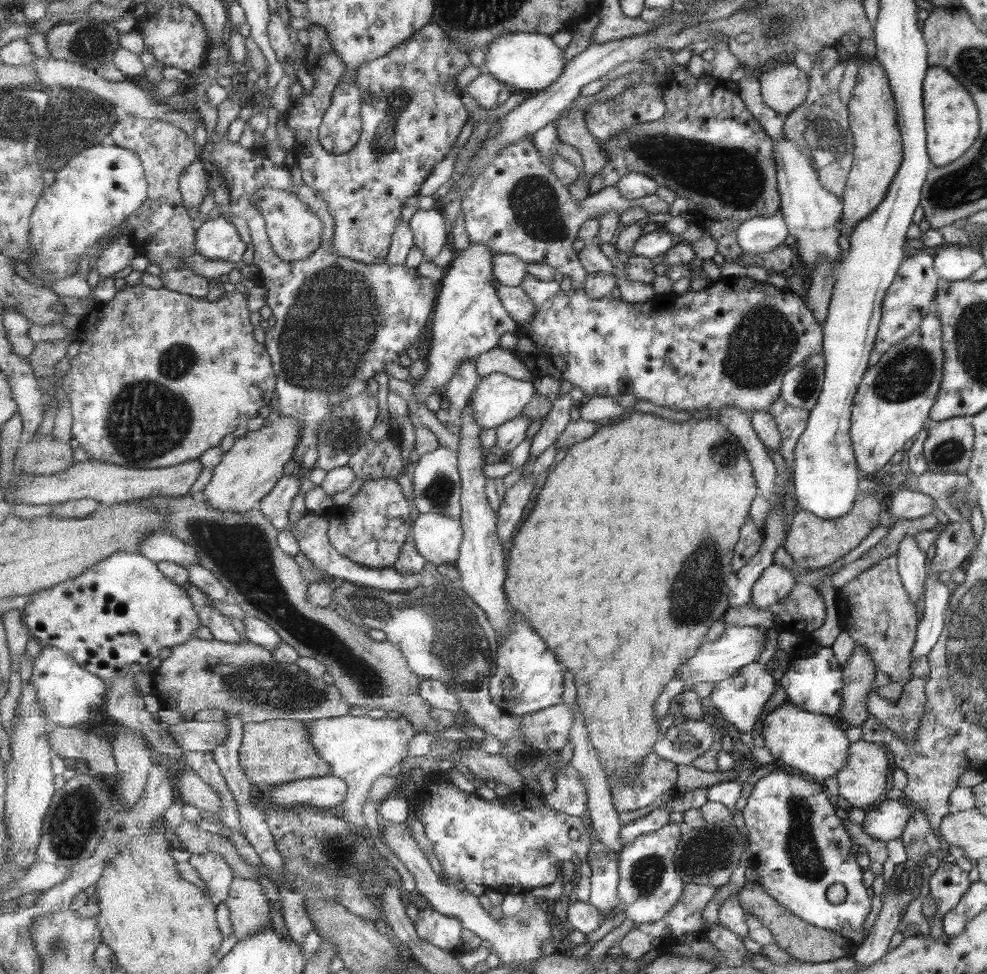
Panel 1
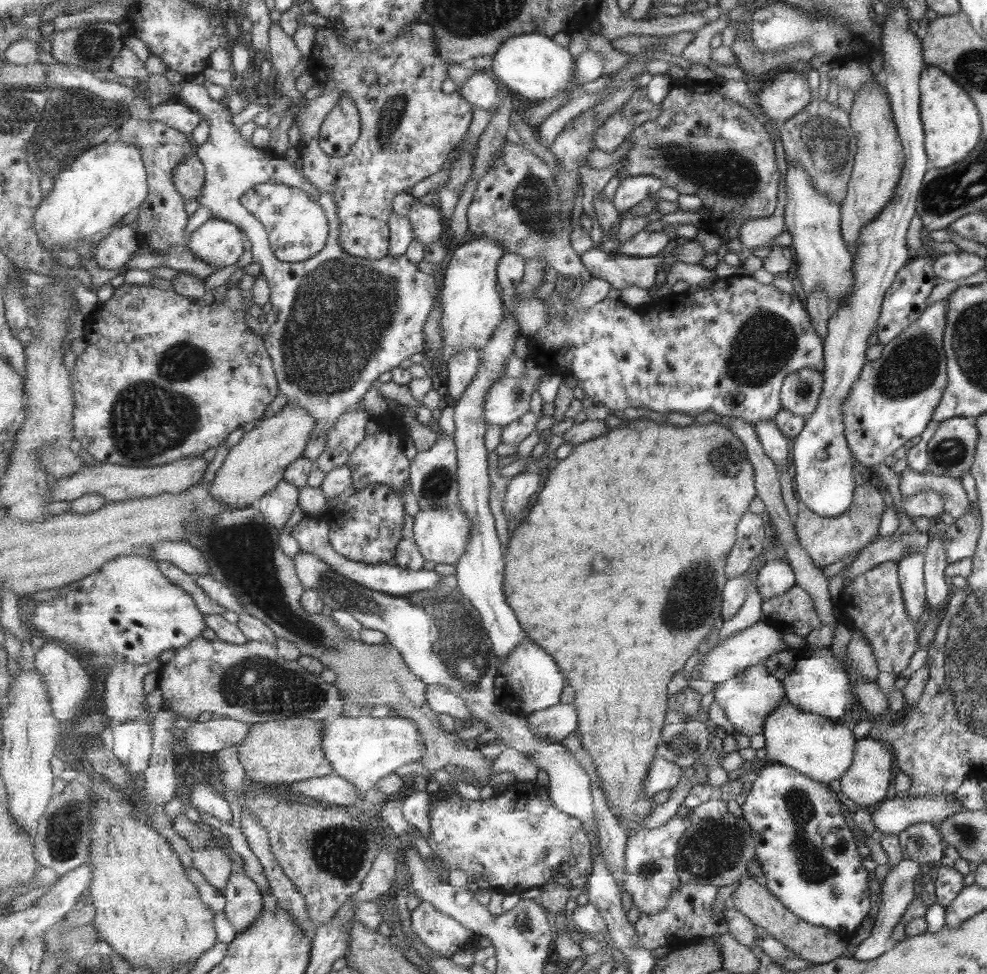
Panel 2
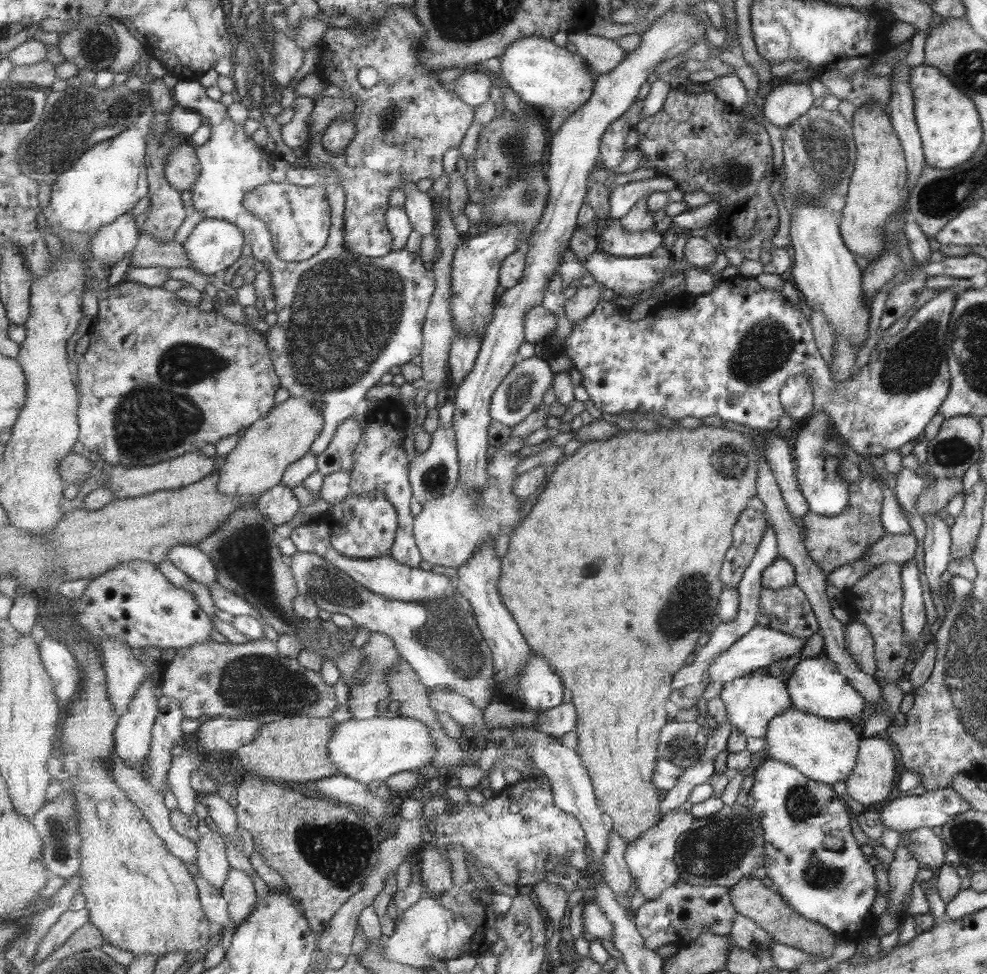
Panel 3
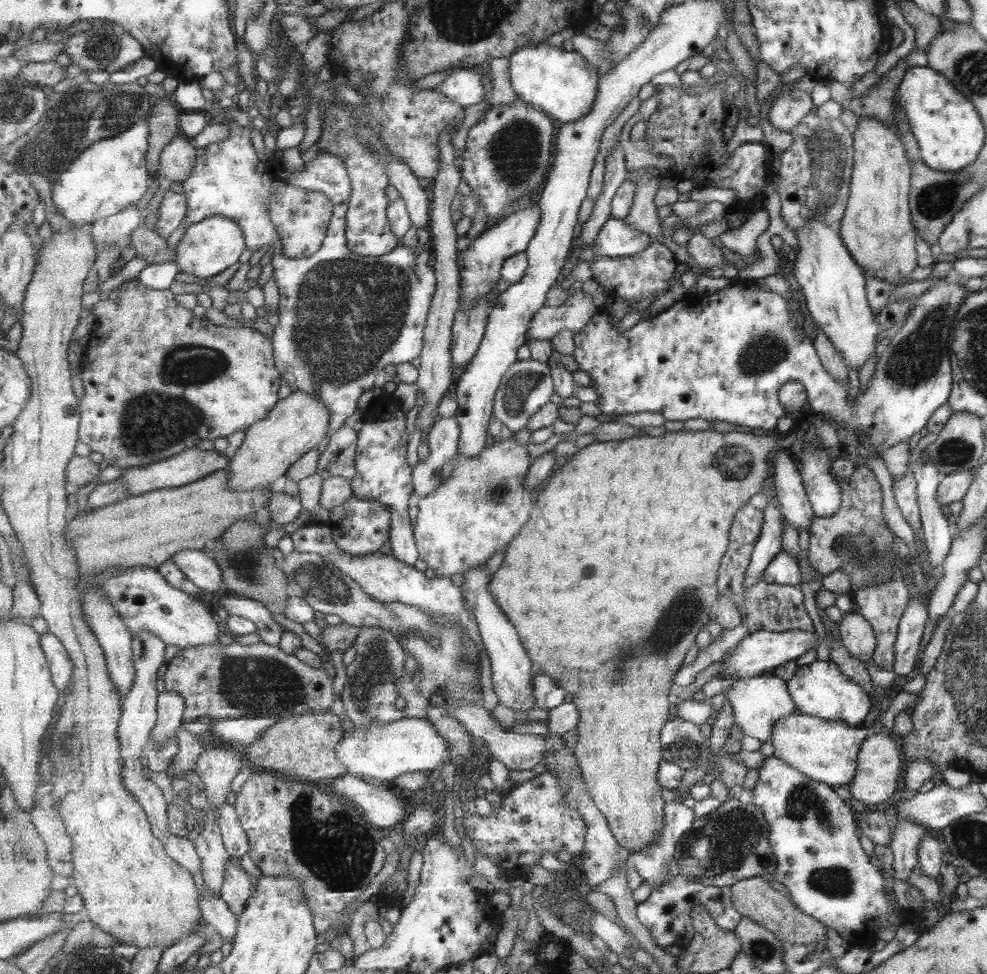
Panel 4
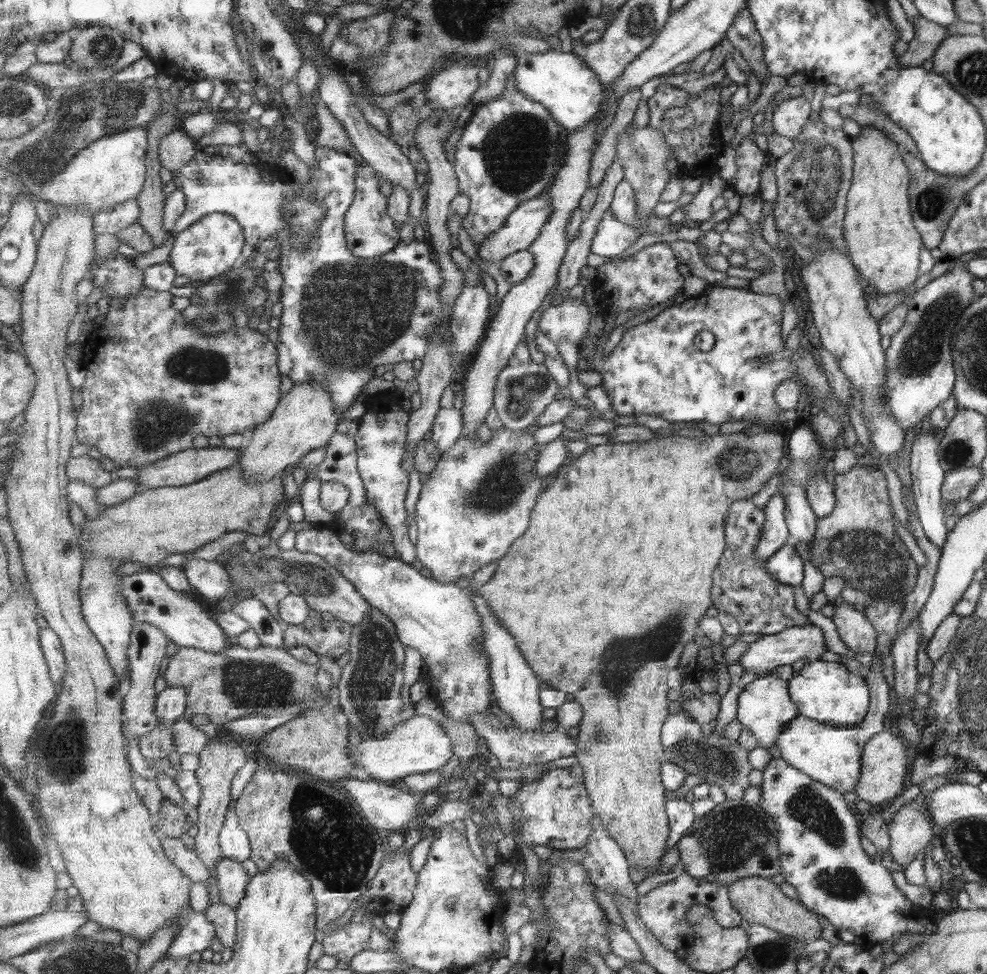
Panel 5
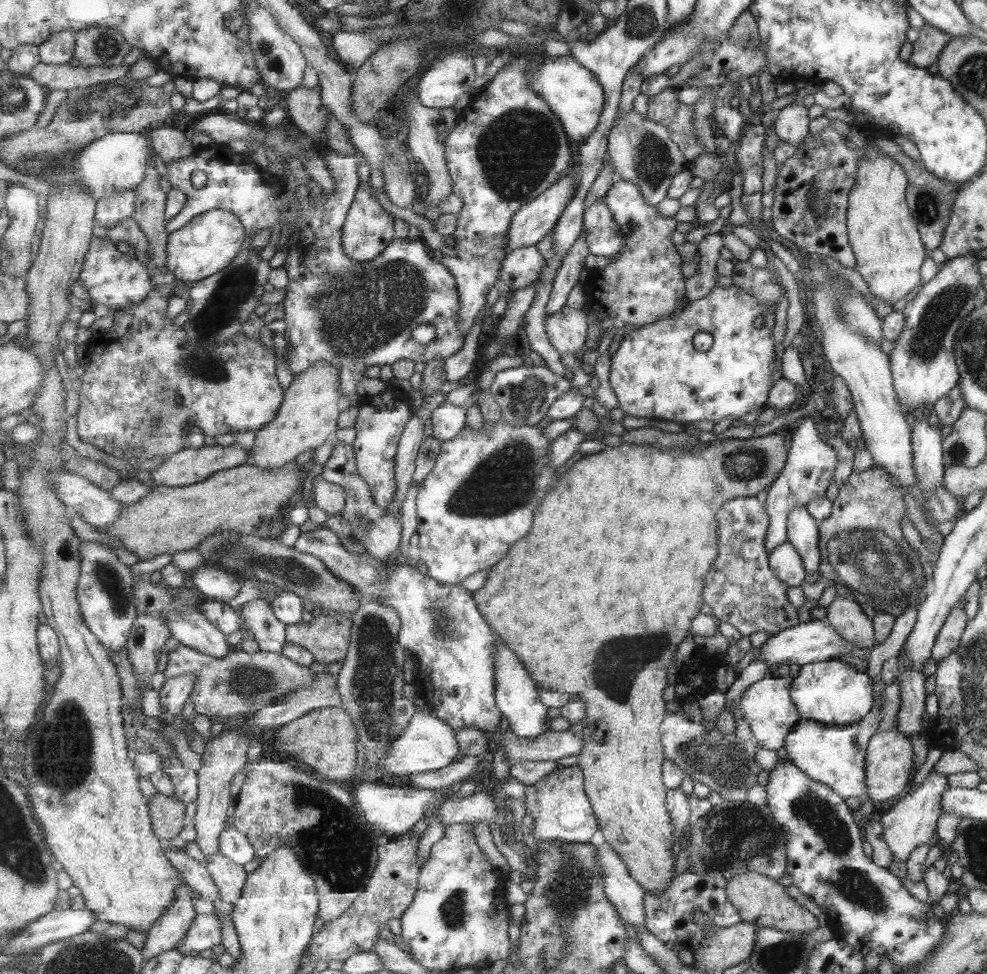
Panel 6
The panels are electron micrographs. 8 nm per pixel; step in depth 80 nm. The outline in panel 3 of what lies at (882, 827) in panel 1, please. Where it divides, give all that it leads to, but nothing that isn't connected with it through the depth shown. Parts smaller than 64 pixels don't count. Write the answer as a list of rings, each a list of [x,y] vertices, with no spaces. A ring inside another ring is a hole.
[[[938,788],[925,791],[920,795],[894,796],[885,803],[878,813],[880,823],[884,828],[896,830],[898,833],[910,831],[916,828],[941,826],[951,820],[953,816],[960,815],[968,809],[967,803],[952,788]]]

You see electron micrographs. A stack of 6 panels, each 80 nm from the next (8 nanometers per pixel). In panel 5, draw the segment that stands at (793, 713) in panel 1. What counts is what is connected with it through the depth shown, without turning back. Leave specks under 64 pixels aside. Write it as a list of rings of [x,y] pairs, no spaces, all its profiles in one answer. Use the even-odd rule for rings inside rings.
[[[874,655],[870,669],[865,671],[864,679],[867,685],[867,693],[869,693],[869,704],[867,704],[867,714],[859,724],[851,727],[830,725],[818,720],[811,720],[809,717],[798,714],[795,718],[784,724],[780,730],[780,734],[776,738],[775,748],[779,751],[779,757],[788,761],[793,768],[799,769],[802,773],[812,777],[814,781],[820,781],[821,784],[837,789],[837,792],[854,792],[857,779],[860,778],[859,760],[861,752],[864,751],[865,744],[868,743],[868,740],[883,728],[883,714],[890,712],[893,708],[892,701],[889,699],[891,687],[886,683],[883,674],[881,674],[880,662],[874,658]]]

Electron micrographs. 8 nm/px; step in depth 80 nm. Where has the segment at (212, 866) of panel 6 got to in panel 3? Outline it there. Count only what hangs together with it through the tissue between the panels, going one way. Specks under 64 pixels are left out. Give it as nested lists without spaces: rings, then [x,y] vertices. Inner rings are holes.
[[[232,869],[222,893],[228,900],[228,911],[237,927],[247,922],[260,902],[253,878],[243,870]]]

